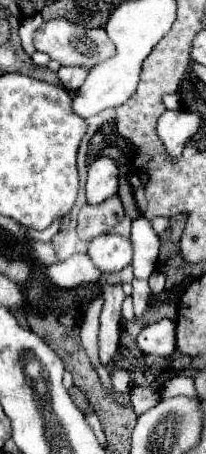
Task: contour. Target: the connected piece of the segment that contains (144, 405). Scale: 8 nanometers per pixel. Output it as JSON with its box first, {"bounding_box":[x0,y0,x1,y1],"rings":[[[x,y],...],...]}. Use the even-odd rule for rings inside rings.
{"bounding_box":[131,387,159,415],"rings":[[[133,387],[131,391],[131,403],[133,403],[133,411],[137,415],[145,413],[147,409],[155,407],[159,403],[159,393],[147,389],[147,387]]]}

